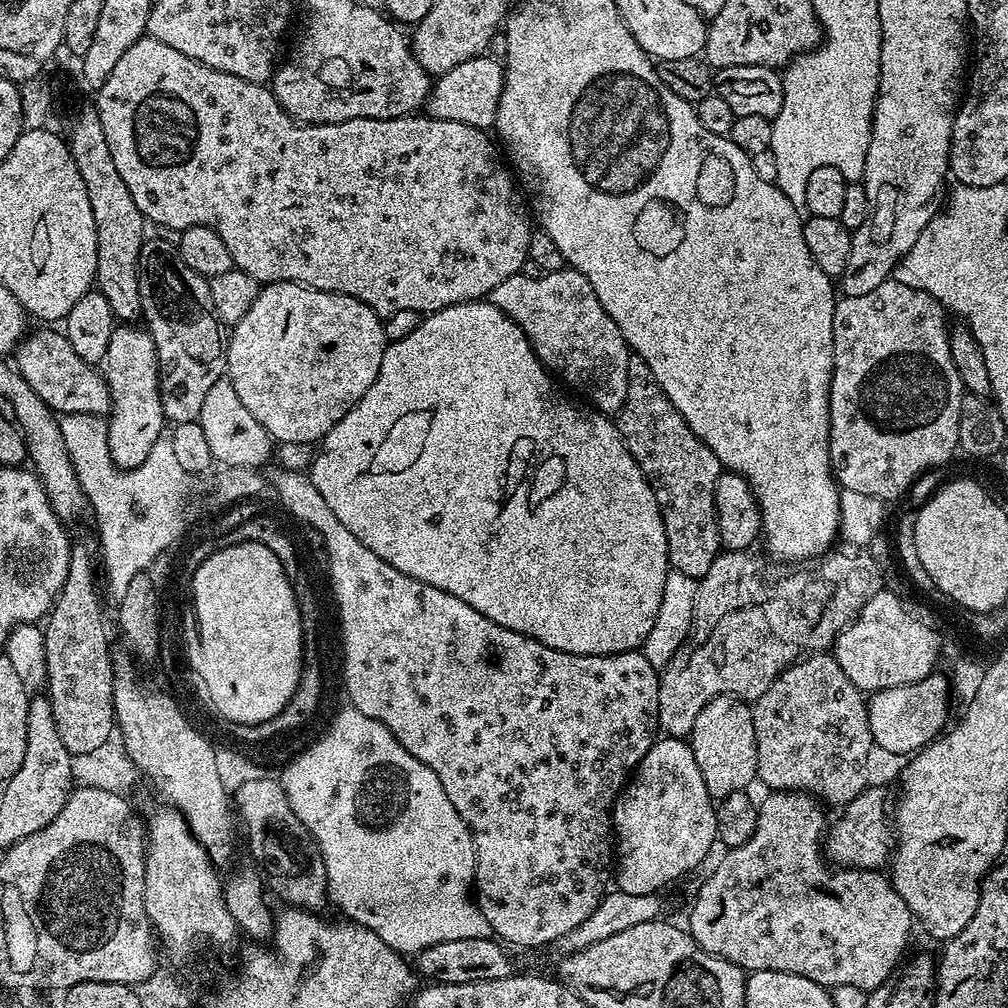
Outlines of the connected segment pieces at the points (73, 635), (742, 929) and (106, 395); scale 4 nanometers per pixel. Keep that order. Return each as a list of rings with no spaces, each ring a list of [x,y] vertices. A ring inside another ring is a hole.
[[[73,543],[66,582],[56,595],[56,603],[42,629],[48,671],[46,695],[54,714],[54,726],[58,726],[62,746],[66,746],[72,757],[89,754],[110,738],[116,715],[112,701],[113,653],[108,652],[104,608],[96,593],[92,552],[86,545]]]
[[[769,791],[768,797],[758,804],[758,826],[754,826],[754,834],[750,834],[750,842],[746,842],[737,848],[729,848],[723,854],[724,857],[716,864],[716,869],[704,880],[696,901],[692,904],[692,913],[688,916],[687,931],[692,933],[698,946],[715,956],[726,958],[734,962],[745,973],[765,972],[793,972],[802,978],[810,978],[810,982],[820,984],[826,989],[838,986],[858,986],[866,993],[873,992],[878,986],[889,983],[901,963],[900,955],[908,944],[908,935],[914,929],[914,917],[912,911],[902,902],[898,890],[894,890],[891,879],[887,875],[876,870],[861,870],[859,868],[836,868],[833,870],[826,863],[826,857],[822,851],[822,841],[826,831],[825,809],[821,807],[815,796],[801,794],[799,792],[774,792]]]
[[[63,331],[36,332],[25,335],[14,349],[14,367],[30,382],[34,394],[46,402],[53,413],[69,416],[70,414],[90,414],[107,417],[112,411],[112,398],[108,383],[93,365],[82,362],[70,346]]]

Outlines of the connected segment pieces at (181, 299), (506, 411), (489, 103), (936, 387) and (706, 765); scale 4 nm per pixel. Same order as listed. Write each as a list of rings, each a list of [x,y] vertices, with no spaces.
[[[145,239],[138,254],[138,290],[143,323],[154,338],[154,346],[160,363],[160,397],[165,421],[173,425],[200,419],[202,402],[214,382],[225,379],[228,367],[226,340],[220,331],[222,325],[214,310],[214,298],[210,298],[210,286],[205,277],[198,275],[186,262],[182,262],[180,249],[168,240]]]
[[[483,299],[443,308],[425,315],[421,319],[418,330],[414,330],[414,334],[406,334],[406,338],[391,341],[385,347],[382,354],[382,366],[378,366],[378,378],[374,378],[374,386],[370,386],[370,390],[366,390],[366,394],[362,394],[360,401],[348,411],[346,418],[342,418],[342,422],[334,425],[324,435],[323,440],[319,441],[318,451],[315,453],[310,469],[310,479],[318,490],[318,494],[322,494],[322,498],[326,498],[326,506],[330,506],[330,510],[334,510],[338,522],[342,522],[342,526],[346,526],[346,530],[350,530],[350,534],[354,534],[354,538],[358,538],[358,542],[362,542],[362,546],[374,550],[374,554],[378,554],[378,558],[382,558],[382,562],[390,562],[390,566],[394,566],[394,570],[402,570],[402,574],[406,574],[418,582],[426,582],[426,586],[434,586],[446,594],[454,594],[454,598],[462,598],[462,602],[466,602],[466,606],[474,606],[474,610],[478,610],[478,614],[486,614],[486,618],[490,618],[490,622],[498,622],[498,626],[506,626],[506,630],[526,634],[530,638],[542,642],[542,646],[550,646],[554,650],[565,652],[571,656],[609,656],[619,652],[635,652],[643,645],[646,634],[650,634],[650,630],[654,626],[654,618],[658,618],[658,606],[662,606],[662,586],[666,586],[666,578],[670,571],[668,551],[666,550],[666,530],[662,522],[662,514],[658,510],[654,490],[650,490],[642,470],[638,470],[638,462],[634,462],[634,458],[626,450],[624,440],[615,423],[605,413],[595,410],[583,412],[582,409],[575,408],[570,401],[563,400],[556,393],[555,386],[557,387],[553,377],[534,354],[524,331],[498,306]]]
[[[491,55],[475,56],[454,70],[435,77],[432,90],[426,101],[427,115],[446,122],[466,122],[466,126],[491,129],[496,122],[498,102],[504,89],[504,66],[499,59],[491,60]]]
[[[889,278],[882,282],[870,294],[844,296],[837,299],[834,310],[834,330],[832,331],[832,381],[830,382],[830,430],[828,431],[828,453],[832,463],[832,475],[843,491],[854,494],[866,494],[870,498],[878,498],[882,502],[896,500],[923,472],[944,464],[952,455],[957,455],[958,418],[965,398],[962,378],[958,378],[958,370],[954,367],[954,358],[950,358],[950,320],[946,310],[930,294],[922,290],[914,290],[910,286],[902,286],[902,282]]]
[[[715,696],[694,718],[690,737],[694,762],[702,770],[702,782],[714,798],[729,796],[735,792],[751,789],[756,780],[758,750],[754,738],[752,709],[745,701],[734,696]]]

